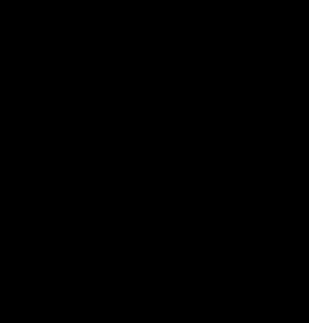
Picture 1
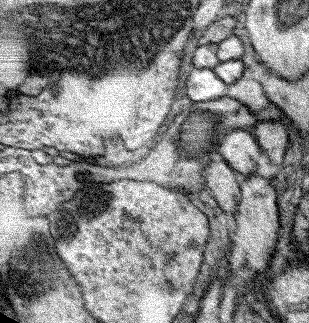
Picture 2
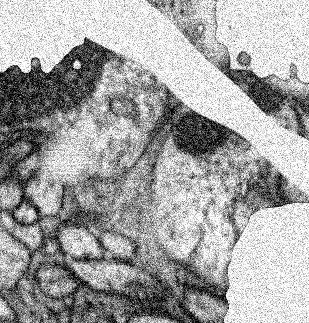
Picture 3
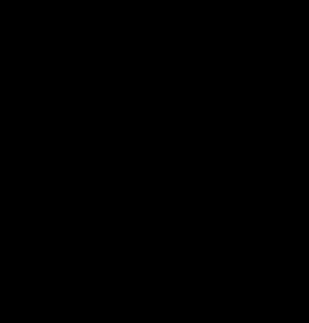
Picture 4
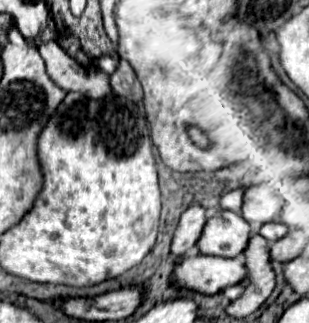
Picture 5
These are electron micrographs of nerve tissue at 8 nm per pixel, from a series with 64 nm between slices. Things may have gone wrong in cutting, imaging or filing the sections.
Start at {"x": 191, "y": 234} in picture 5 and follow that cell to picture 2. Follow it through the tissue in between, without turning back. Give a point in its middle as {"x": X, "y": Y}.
{"x": 221, "y": 179}

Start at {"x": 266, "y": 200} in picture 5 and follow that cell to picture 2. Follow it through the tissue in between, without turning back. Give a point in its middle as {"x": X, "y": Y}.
{"x": 201, "y": 86}

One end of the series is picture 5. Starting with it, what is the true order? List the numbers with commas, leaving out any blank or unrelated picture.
5, 3, 2

